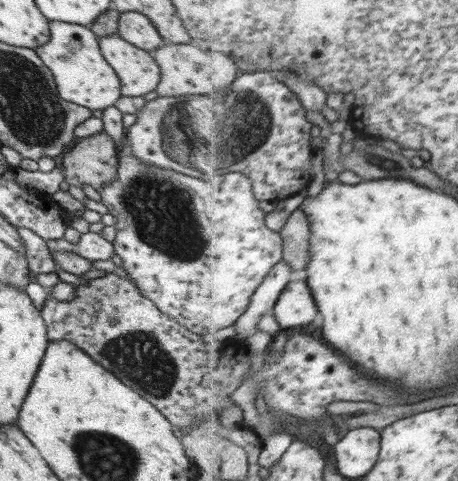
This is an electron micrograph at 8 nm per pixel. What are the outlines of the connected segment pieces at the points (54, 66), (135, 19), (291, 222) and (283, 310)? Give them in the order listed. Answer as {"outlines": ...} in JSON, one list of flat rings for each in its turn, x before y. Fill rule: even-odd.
{"outlines":[[[49,21,49,41,34,52,51,71,59,96,67,102,91,110,114,106,120,97,120,84,114,70,101,57,98,40,88,27]],[[125,12,118,16,118,38,144,51,153,50,163,44,152,27,151,20,137,12]],[[300,209,291,212,280,233,284,240,283,261,289,263,293,270,306,270,312,256,309,215]],[[306,279,291,281,279,296,273,310,281,329,311,324,319,314,314,292]]]}

